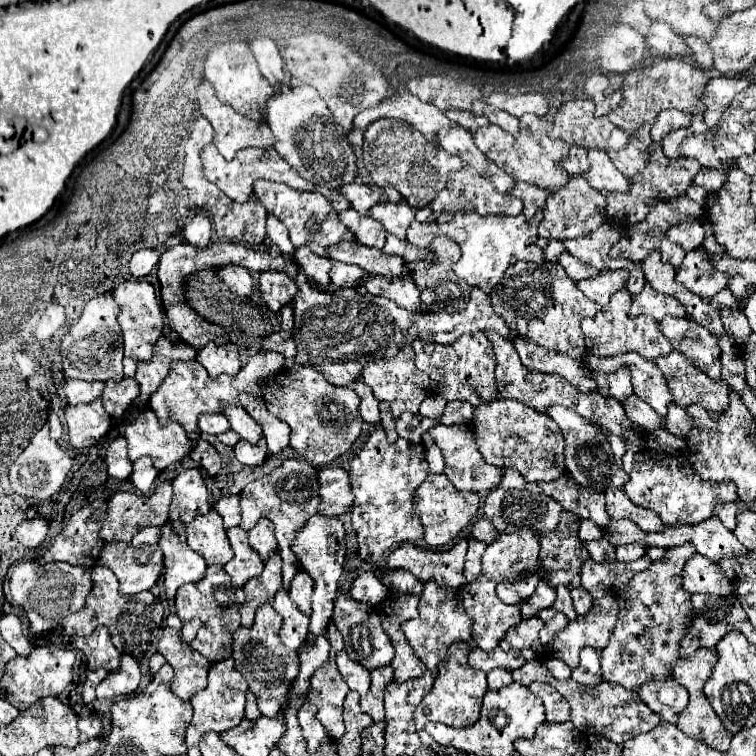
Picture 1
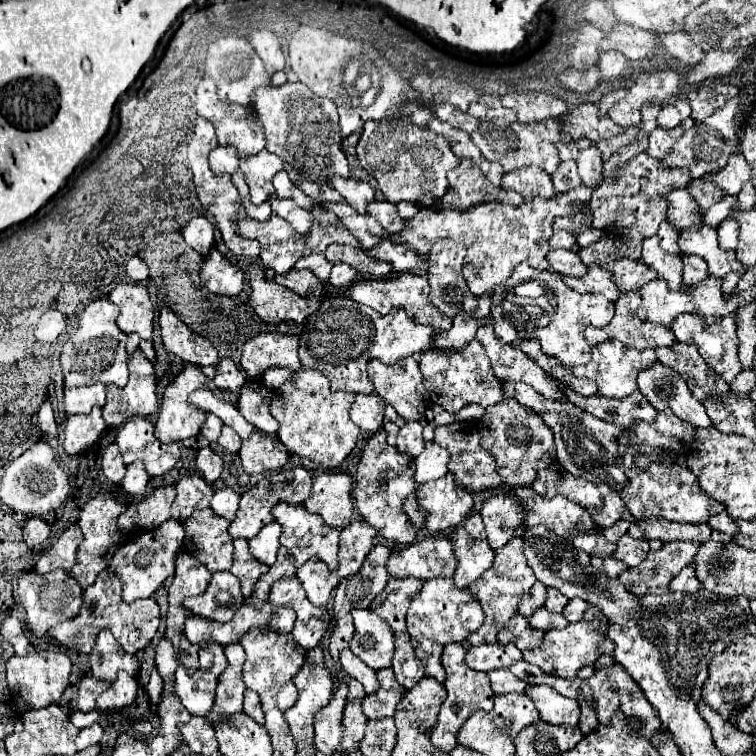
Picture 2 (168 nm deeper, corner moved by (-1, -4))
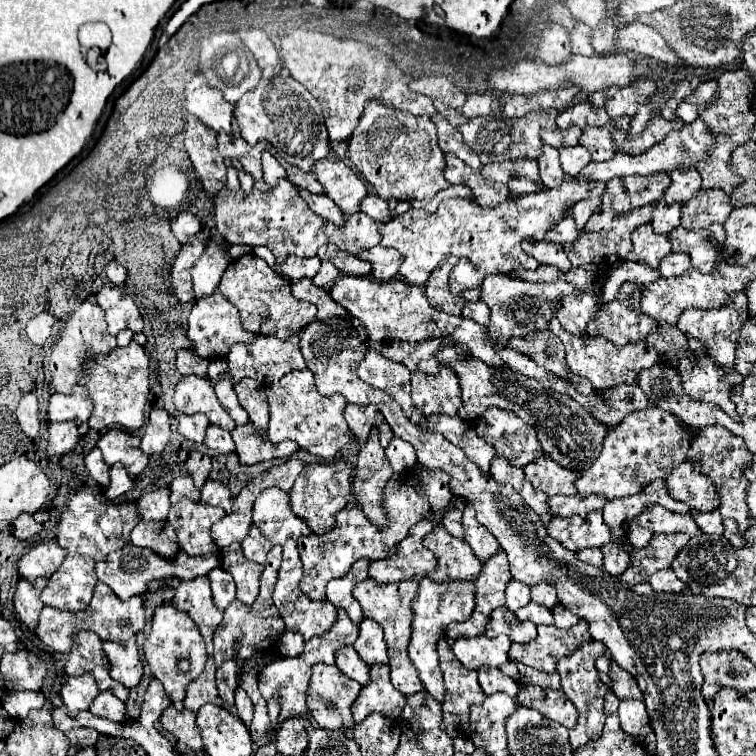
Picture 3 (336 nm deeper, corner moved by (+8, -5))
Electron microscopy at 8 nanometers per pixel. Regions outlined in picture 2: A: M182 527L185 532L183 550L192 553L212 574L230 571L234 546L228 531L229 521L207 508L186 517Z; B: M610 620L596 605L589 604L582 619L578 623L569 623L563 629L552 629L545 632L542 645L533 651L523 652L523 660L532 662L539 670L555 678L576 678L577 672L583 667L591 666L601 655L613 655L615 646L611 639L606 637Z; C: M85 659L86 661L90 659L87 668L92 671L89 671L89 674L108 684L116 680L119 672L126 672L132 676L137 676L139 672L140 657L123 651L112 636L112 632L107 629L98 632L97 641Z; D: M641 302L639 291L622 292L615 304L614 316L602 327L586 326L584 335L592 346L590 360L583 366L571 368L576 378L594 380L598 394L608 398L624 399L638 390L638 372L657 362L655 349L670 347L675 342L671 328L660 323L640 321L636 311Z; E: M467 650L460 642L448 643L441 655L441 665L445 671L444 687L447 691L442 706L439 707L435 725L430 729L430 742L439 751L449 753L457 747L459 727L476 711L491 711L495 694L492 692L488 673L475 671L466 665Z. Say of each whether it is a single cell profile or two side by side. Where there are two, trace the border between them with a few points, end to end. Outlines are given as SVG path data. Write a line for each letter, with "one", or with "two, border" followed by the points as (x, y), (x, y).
A: one
B: one
C: one
D: two, border (592, 346), (605, 340), (615, 339), (627, 346), (640, 350), (643, 348), (654, 349)
E: one

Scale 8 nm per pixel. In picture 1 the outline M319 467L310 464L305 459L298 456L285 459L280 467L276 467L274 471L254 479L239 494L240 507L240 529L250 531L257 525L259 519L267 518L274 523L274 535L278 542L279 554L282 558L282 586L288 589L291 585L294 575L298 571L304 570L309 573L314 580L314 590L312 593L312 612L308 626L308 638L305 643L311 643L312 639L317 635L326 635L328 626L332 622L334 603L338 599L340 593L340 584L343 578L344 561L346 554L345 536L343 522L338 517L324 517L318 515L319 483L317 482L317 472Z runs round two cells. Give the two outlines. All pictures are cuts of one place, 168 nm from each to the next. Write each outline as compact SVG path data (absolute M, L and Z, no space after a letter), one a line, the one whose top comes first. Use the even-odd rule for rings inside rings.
M298 456L285 459L280 467L254 479L239 494L240 522L238 527L240 529L250 531L261 518L270 519L274 523L274 535L282 558L282 586L285 589L291 585L294 575L302 570L299 557L295 556L292 551L295 535L298 534L301 527L304 527L310 517L318 514L320 503L319 483L317 482L318 470L319 467Z
M313 515L304 527L295 535L292 543L292 551L299 557L302 570L309 573L314 580L312 593L312 612L308 626L308 638L305 643L311 643L317 635L326 635L328 626L332 622L334 603L340 593L340 584L343 578L344 561L346 554L345 536L343 522L338 517L324 517L324 515Z

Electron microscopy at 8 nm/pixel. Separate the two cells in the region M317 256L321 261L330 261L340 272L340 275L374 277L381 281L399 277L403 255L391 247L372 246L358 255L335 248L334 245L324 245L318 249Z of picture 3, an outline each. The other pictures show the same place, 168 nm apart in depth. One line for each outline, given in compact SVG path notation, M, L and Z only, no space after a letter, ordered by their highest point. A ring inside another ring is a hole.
M324 245L318 249L317 256L321 261L330 261L340 272L340 275L368 277L371 272L371 264L360 260L358 255L335 248L334 245Z
M372 246L358 254L360 260L371 264L370 277L381 281L392 280L399 277L399 267L401 267L403 255L391 247Z

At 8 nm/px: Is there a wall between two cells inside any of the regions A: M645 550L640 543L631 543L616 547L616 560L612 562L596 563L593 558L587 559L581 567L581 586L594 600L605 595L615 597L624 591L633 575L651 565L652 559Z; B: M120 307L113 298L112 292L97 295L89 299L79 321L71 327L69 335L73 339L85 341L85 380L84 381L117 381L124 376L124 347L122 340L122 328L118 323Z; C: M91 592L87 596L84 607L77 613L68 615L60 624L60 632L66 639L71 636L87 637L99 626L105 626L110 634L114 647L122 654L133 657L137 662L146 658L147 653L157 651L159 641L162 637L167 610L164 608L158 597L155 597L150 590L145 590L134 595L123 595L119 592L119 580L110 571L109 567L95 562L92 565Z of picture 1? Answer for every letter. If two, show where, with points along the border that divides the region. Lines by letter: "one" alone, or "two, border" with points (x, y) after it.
A: two, border (645, 555), (643, 554), (634, 560), (616, 560)
B: one
C: one

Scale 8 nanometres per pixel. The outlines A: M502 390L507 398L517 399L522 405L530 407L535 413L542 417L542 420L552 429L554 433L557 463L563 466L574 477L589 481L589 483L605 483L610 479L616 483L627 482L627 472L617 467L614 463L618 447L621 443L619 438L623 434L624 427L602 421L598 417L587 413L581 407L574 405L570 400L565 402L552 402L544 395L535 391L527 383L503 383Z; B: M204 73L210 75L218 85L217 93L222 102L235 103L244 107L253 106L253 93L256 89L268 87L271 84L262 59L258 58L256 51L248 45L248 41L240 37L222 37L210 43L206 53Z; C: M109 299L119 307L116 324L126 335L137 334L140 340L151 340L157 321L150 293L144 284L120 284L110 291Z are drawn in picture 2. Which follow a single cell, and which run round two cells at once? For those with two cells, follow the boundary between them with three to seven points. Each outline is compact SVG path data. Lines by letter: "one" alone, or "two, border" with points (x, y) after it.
A: one
B: one
C: one

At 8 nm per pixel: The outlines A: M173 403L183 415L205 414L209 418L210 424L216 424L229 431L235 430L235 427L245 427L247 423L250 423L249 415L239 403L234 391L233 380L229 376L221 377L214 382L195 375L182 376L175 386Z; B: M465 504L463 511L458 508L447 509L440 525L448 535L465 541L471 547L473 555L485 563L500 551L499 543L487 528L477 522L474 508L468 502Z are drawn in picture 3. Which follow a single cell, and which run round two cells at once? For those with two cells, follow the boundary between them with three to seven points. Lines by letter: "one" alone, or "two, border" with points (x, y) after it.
A: two, border (213, 382), (214, 394), (218, 403), (233, 420), (235, 426)
B: two, border (462, 511), (461, 525), (462, 538)

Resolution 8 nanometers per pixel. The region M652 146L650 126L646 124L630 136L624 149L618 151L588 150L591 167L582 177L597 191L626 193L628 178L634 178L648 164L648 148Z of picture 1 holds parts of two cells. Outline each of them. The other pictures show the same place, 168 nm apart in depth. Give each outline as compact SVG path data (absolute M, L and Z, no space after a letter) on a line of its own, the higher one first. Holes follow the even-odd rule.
M646 124L630 136L624 149L608 150L607 156L617 170L626 178L634 178L648 164L648 148L652 146L650 126Z
M588 150L588 162L591 167L582 177L597 191L626 193L629 189L628 178L624 177L611 163L605 151Z

